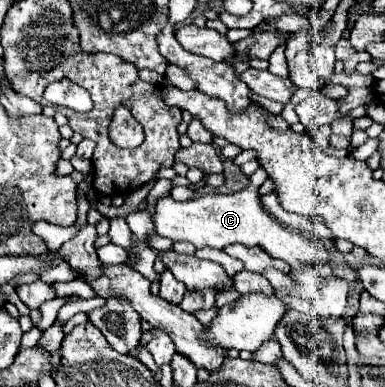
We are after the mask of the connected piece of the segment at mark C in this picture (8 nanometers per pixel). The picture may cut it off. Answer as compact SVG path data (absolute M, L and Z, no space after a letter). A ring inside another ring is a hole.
M256 170L250 176L250 186L236 194L208 194L200 198L192 198L186 202L176 202L174 198L160 198L154 212L154 226L156 234L170 238L172 242L190 242L196 248L216 248L222 250L230 244L244 244L244 246L262 246L272 258L280 258L290 264L296 272L304 270L306 266L328 266L332 264L330 250L324 248L320 240L312 242L306 236L284 228L276 218L272 218L260 204L258 188L266 180L264 170Z

